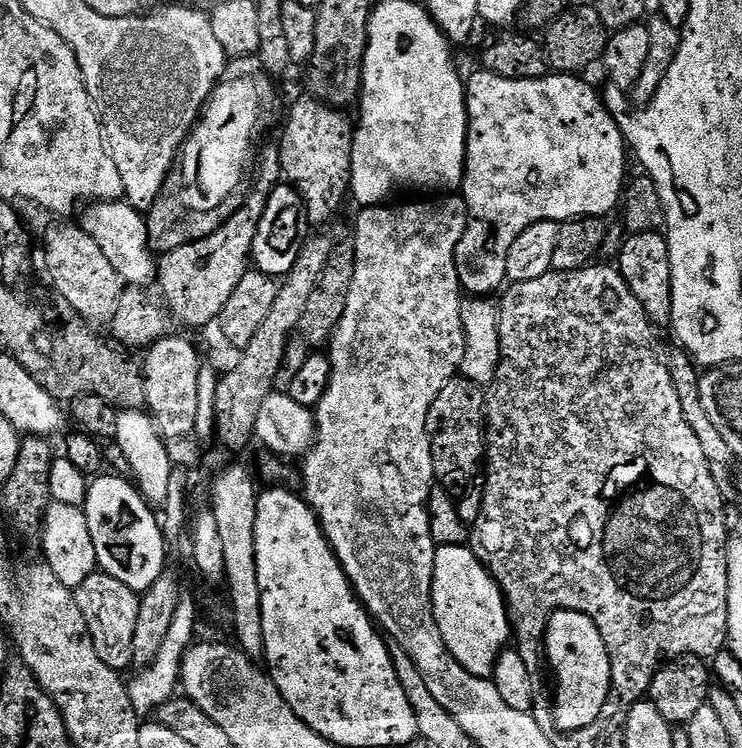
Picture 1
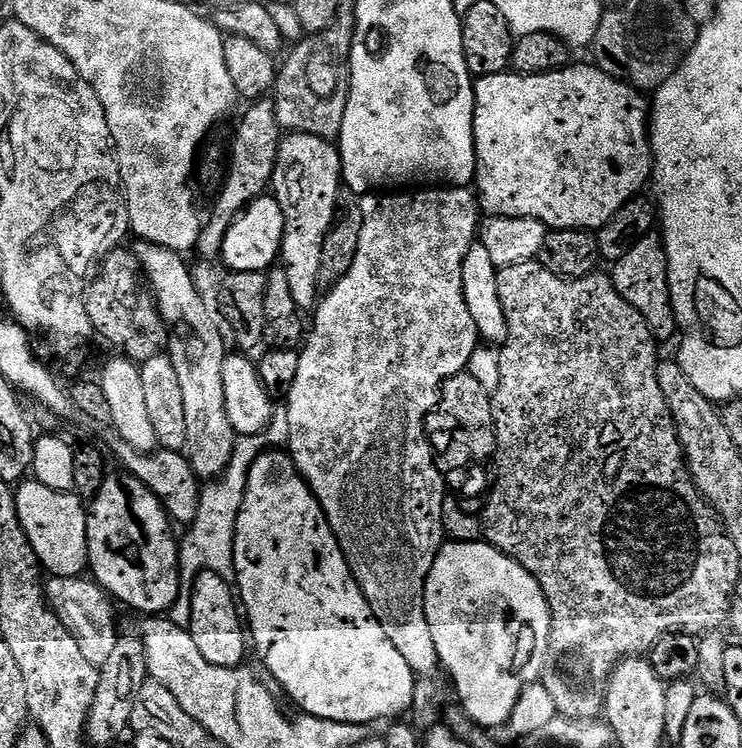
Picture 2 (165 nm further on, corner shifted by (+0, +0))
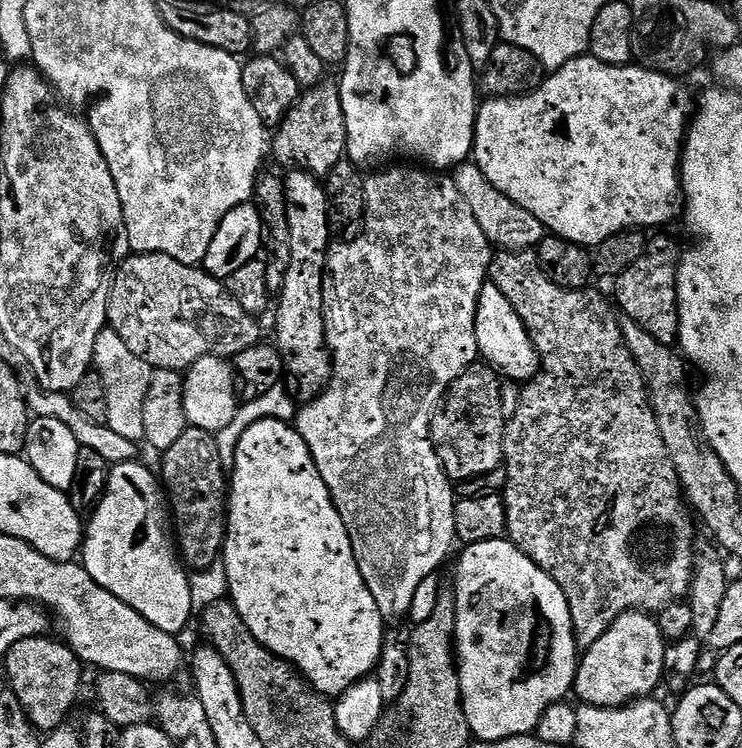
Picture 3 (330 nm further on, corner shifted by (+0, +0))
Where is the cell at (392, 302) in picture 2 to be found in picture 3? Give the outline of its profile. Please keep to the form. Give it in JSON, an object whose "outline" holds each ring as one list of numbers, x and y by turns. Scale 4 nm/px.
{"outline":[[396,166,385,167,383,170,380,170,385,170,385,172,377,171,375,174,372,174,377,174,377,176,369,175,364,181,365,212,362,227,359,229,359,231,361,230,360,236,354,237,349,244,340,244,337,248,335,245,328,253,328,263,324,269,324,321,326,322,328,352,332,355,332,371,326,383,323,385,322,391,319,394,313,395,312,399,303,405,304,408,301,407,299,411,297,411,294,419,296,431,302,434,306,446,314,458,314,466,318,466,318,474,322,474,322,482,326,482,326,490,330,490,330,498,334,502,334,506,342,518,342,526,346,526,346,534,350,534,350,546,354,546,354,558,358,562,358,570,362,570,362,578,366,582,370,594,374,594,374,602,378,602,378,610,383,614,385,621,388,622,398,619,399,616,406,615,407,612,411,610,412,603,416,600,416,591,421,591,421,589,424,588,424,579,437,571,435,568,447,558,448,551,451,550,452,544,455,545,457,543,456,531,454,530,454,506,456,505,458,496,457,493,452,493,452,488,454,488,453,481,448,479,448,476,444,472,444,468,440,464,436,448,432,445,432,418,436,414,436,409,440,407,440,402,444,399,444,393,448,391,448,387,452,385,467,368,473,367,480,356,480,347,478,346,478,338,476,337,476,307,478,306,478,298,482,294,482,286,488,280,488,268,492,264,494,255,493,245,488,243,486,234,482,234,482,226,478,226,478,218,474,218,474,210,470,210,470,206,466,206,466,198,462,198,462,194,458,194,458,186,456,185,455,179,448,177,447,180,447,178,444,177,447,175,436,175,420,166,412,166,416,168,392,167]]}

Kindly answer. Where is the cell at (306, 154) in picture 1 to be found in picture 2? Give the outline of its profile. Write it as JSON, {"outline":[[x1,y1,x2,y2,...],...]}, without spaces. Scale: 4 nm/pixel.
{"outline":[[293,132,285,135,280,141,276,169,272,175,271,191,276,197,278,206,282,206,284,215,284,241,280,244,279,259,286,270,286,279,290,282,290,291,294,302,301,310,315,309,321,288,318,284,318,268,322,255,324,236,338,219,338,205,342,193,342,169,340,166,339,147,331,140,323,140,314,134]]}

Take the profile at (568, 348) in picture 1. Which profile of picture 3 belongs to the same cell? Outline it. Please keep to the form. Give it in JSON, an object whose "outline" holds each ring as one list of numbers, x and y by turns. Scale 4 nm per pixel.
{"outline":[[532,250,497,251,488,268,488,280,495,288,502,290,508,304,514,306,542,361,539,372,521,387,518,410,513,417,506,420,504,426,504,464,506,469,508,468,508,481,504,484,502,495,508,519,506,536,550,578,554,578,554,582,558,582,570,606,572,633,576,635,577,645,586,649,594,646,594,642,598,642,598,638,602,638,602,634,606,634,606,630,610,630,612,623,622,614,635,611,659,614,667,604,683,601,687,597,688,588,692,585,692,561,698,547,696,532,692,529,694,516,682,495,680,480,670,462,666,442,662,442,662,434,658,430,658,422,648,400,644,379,630,354,630,346,626,346,617,309,611,303,608,305,598,293,590,292,591,290,572,291,559,288,540,269,537,253]]}

